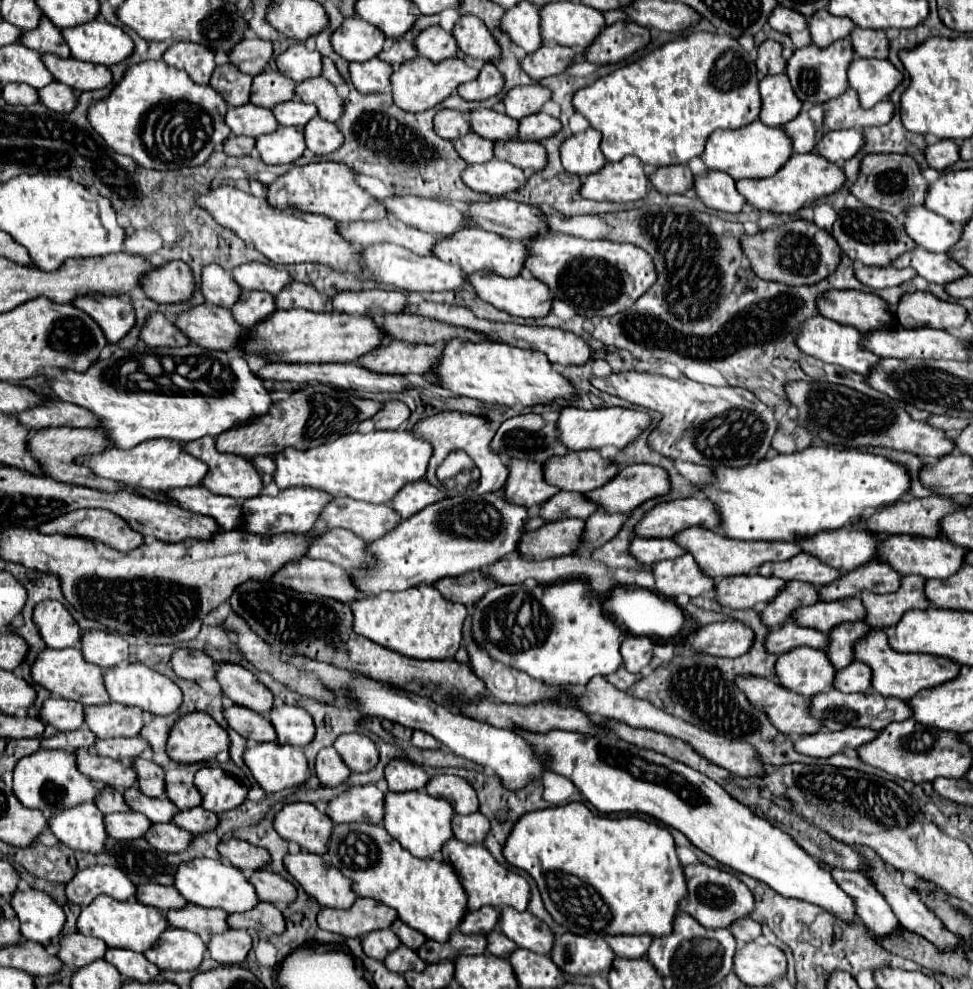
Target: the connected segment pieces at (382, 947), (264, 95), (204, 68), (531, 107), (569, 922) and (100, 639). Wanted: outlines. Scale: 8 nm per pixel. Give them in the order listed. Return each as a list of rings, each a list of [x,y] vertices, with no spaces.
[[[378,929],[374,933],[368,933],[360,941],[362,941],[364,953],[372,959],[378,959],[378,961],[384,961],[384,957],[400,945],[398,937],[390,929]]]
[[[264,71],[254,77],[252,91],[250,91],[250,103],[272,109],[278,103],[290,101],[294,97],[296,83],[288,77],[282,77],[278,71]]]
[[[178,41],[172,47],[168,47],[162,59],[170,67],[186,71],[194,83],[208,83],[216,67],[212,49],[206,49],[204,45],[196,45],[196,43],[184,43],[184,41]]]
[[[536,83],[536,85],[520,85],[510,89],[504,95],[502,103],[506,107],[506,115],[510,115],[512,119],[522,119],[526,115],[538,113],[548,99],[550,99],[550,89]]]
[[[566,803],[560,807],[550,807],[550,809],[540,809],[534,813],[524,813],[518,819],[518,825],[514,825],[510,837],[506,839],[506,847],[504,847],[504,857],[510,865],[524,869],[538,885],[538,891],[542,895],[544,907],[546,911],[552,915],[552,919],[562,925],[564,929],[568,929],[570,933],[576,935],[584,935],[584,937],[596,937],[596,933],[600,935],[652,935],[652,937],[662,937],[662,935],[670,935],[672,933],[672,919],[674,919],[674,911],[678,907],[678,901],[686,895],[686,881],[682,875],[682,865],[678,863],[676,857],[676,845],[672,835],[668,833],[666,827],[660,827],[656,821],[646,821],[640,817],[602,817],[592,813],[584,803]]]
[[[88,629],[80,637],[80,649],[86,661],[98,665],[100,669],[108,669],[120,663],[128,663],[130,645],[118,633]]]

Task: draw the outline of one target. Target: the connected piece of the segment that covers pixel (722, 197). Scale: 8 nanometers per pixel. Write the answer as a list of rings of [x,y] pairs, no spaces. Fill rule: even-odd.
[[[704,171],[694,175],[694,191],[708,209],[738,213],[746,203],[736,191],[734,179],[722,171]]]

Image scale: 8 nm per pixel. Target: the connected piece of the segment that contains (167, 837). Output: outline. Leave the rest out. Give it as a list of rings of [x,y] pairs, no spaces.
[[[152,823],[150,833],[146,833],[144,839],[158,851],[178,853],[190,845],[192,835],[174,823]]]

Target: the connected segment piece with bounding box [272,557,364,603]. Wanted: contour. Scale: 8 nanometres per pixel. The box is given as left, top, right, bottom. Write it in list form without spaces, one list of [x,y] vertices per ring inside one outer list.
[[[310,557],[300,559],[300,563],[286,565],[272,577],[272,581],[300,593],[332,597],[334,601],[342,603],[352,603],[364,597],[364,593],[354,585],[352,577],[342,567]]]

